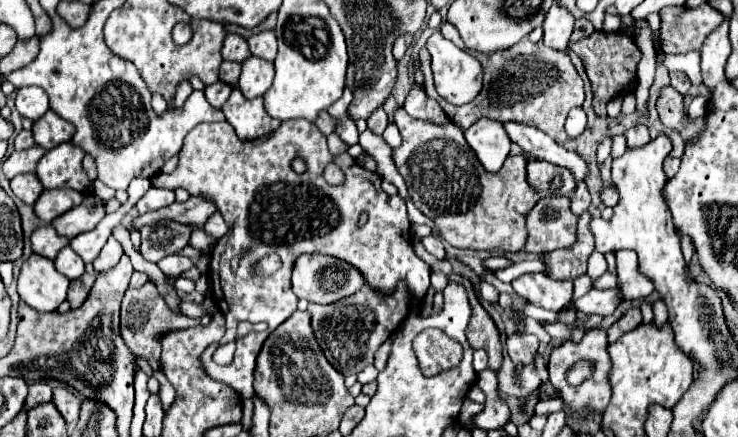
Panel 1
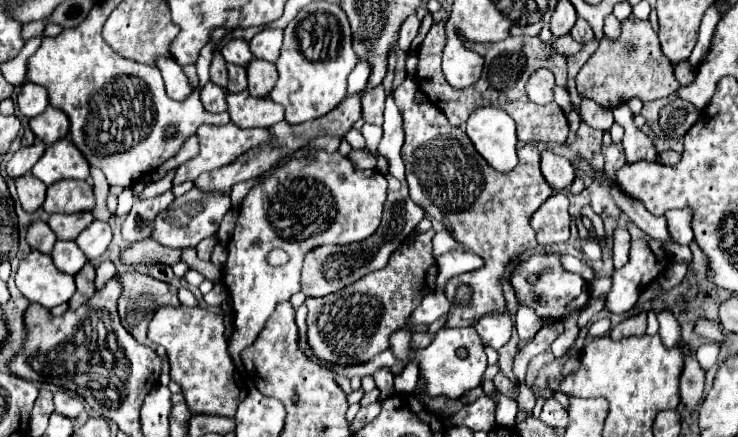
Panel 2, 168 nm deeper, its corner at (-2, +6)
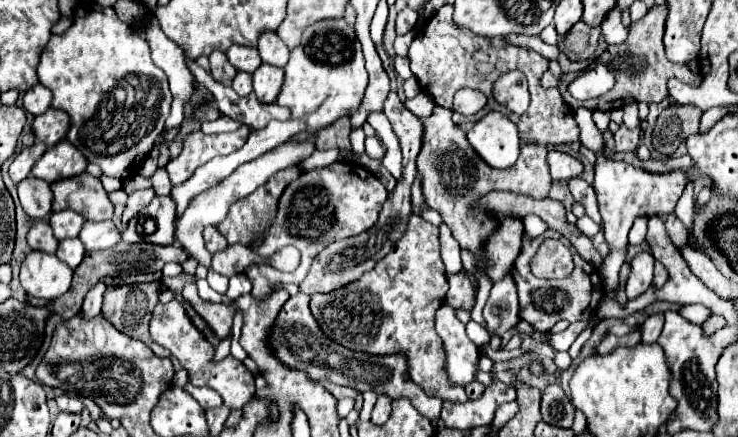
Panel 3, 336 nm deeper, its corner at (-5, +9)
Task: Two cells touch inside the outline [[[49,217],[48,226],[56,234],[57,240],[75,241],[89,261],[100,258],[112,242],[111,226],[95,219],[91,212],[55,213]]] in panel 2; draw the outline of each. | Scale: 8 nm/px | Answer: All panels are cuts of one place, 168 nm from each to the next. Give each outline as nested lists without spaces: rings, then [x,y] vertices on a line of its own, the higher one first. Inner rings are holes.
[[[80,212],[76,214],[55,213],[49,217],[48,226],[56,234],[57,240],[64,241],[76,241],[80,232],[83,232],[95,220],[91,212]]]
[[[93,220],[88,228],[85,228],[77,236],[75,244],[88,257],[88,260],[96,260],[102,256],[112,242],[113,231],[107,222]]]

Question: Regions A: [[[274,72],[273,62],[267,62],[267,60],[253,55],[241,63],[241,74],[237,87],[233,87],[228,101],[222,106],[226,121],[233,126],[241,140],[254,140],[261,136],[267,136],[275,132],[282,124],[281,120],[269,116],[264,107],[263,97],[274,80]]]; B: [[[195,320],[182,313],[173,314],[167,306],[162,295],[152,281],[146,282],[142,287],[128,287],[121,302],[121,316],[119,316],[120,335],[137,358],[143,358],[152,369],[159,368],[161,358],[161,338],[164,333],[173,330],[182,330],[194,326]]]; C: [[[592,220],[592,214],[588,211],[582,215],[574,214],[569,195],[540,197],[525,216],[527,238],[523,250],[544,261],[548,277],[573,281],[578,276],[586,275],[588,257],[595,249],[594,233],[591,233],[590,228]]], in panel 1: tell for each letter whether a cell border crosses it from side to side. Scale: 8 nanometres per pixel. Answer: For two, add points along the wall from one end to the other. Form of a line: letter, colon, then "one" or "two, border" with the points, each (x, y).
A: two, border (237, 86), (246, 97), (262, 97)
B: one
C: two, border (579, 215), (576, 225), (577, 239), (570, 247), (542, 251), (537, 256)

